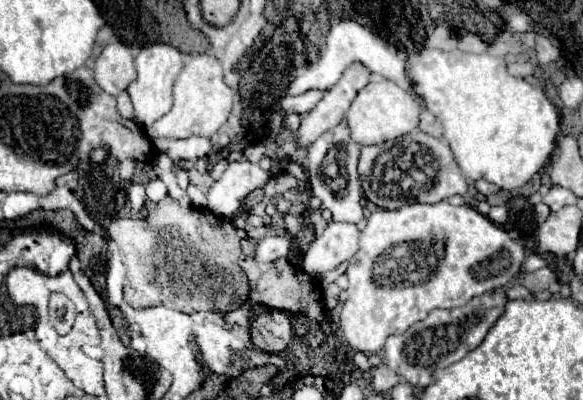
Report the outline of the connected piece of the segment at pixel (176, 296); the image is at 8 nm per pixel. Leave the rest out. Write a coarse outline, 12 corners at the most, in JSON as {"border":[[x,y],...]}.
{"border":[[165,196],[107,236],[133,308],[249,296],[231,220]]}

